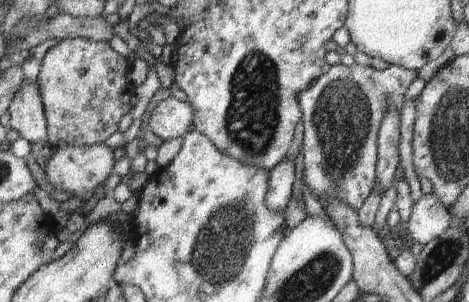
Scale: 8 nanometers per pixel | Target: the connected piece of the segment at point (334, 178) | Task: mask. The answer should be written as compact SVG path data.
M356 63L351 67L332 65L310 89L299 95L301 122L304 126L303 180L313 197L319 201L339 201L354 211L359 211L374 190L377 137L385 113L389 107L396 111L402 109L405 102L404 93L417 78L418 72L395 65L383 72Z

